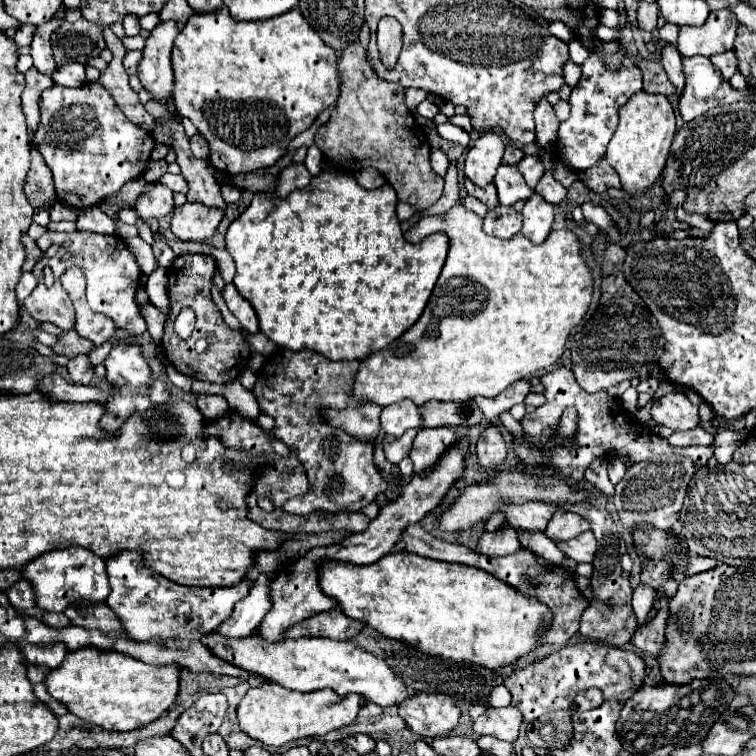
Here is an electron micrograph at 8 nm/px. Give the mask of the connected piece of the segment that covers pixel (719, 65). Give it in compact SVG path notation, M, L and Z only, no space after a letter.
M726 51L726 53L720 53L720 55L714 55L710 57L710 61L714 63L714 67L722 73L722 77L728 81L734 73L736 73L736 57L734 57L734 51Z

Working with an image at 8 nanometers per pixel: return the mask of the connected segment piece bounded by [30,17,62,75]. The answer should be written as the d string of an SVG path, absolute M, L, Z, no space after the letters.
M54 17L50 21L40 23L34 33L30 55L34 59L34 67L44 75L52 75L52 71L56 69L56 63L52 57L52 47L50 47L50 37L52 37L52 33L56 33L60 29L60 25L62 25L62 21L58 21Z

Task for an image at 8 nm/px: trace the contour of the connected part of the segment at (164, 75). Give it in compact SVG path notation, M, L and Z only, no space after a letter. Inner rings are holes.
M164 21L146 39L144 57L138 65L138 77L142 87L152 95L154 101L166 103L174 95L174 75L170 63L170 51L174 37L180 33L174 21Z

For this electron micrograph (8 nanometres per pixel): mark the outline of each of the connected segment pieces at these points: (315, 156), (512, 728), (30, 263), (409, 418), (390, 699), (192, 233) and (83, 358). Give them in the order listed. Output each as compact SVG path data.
M316 145L308 147L308 155L306 155L304 165L306 165L306 169L308 169L312 175L318 175L318 173L324 171L324 167L322 167L322 153L320 153L320 149L318 149Z
M488 707L488 713L474 721L474 731L478 735L492 735L500 741L514 743L518 739L520 723L522 723L522 713L514 707L506 709Z
M26 235L24 239L22 239L22 243L24 243L24 247L26 247L26 255L28 255L28 259L26 259L26 263L24 263L24 271L32 271L34 269L34 265L36 265L36 261L40 259L40 247Z
M398 401L398 403L382 409L380 421L382 421L384 433L390 437L402 437L406 429L422 427L420 409L410 401Z
M218 633L212 637L204 637L212 653L220 659L262 675L268 681L280 683L282 687L294 691L318 691L318 689L332 689L338 695L356 693L366 701L372 701L380 707L400 705L412 693L406 689L404 681L388 667L388 663L372 653L356 647L352 641L334 641L334 639L286 639L282 645L268 645L258 635L244 637L244 641L222 641Z
M184 203L180 207L174 207L172 219L170 219L170 231L180 241L202 243L214 235L222 217L224 217L224 211L220 209Z
M78 355L78 357L70 359L66 367L68 367L72 383L76 383L76 385L88 385L90 379L94 377L94 367L90 365L88 355Z

